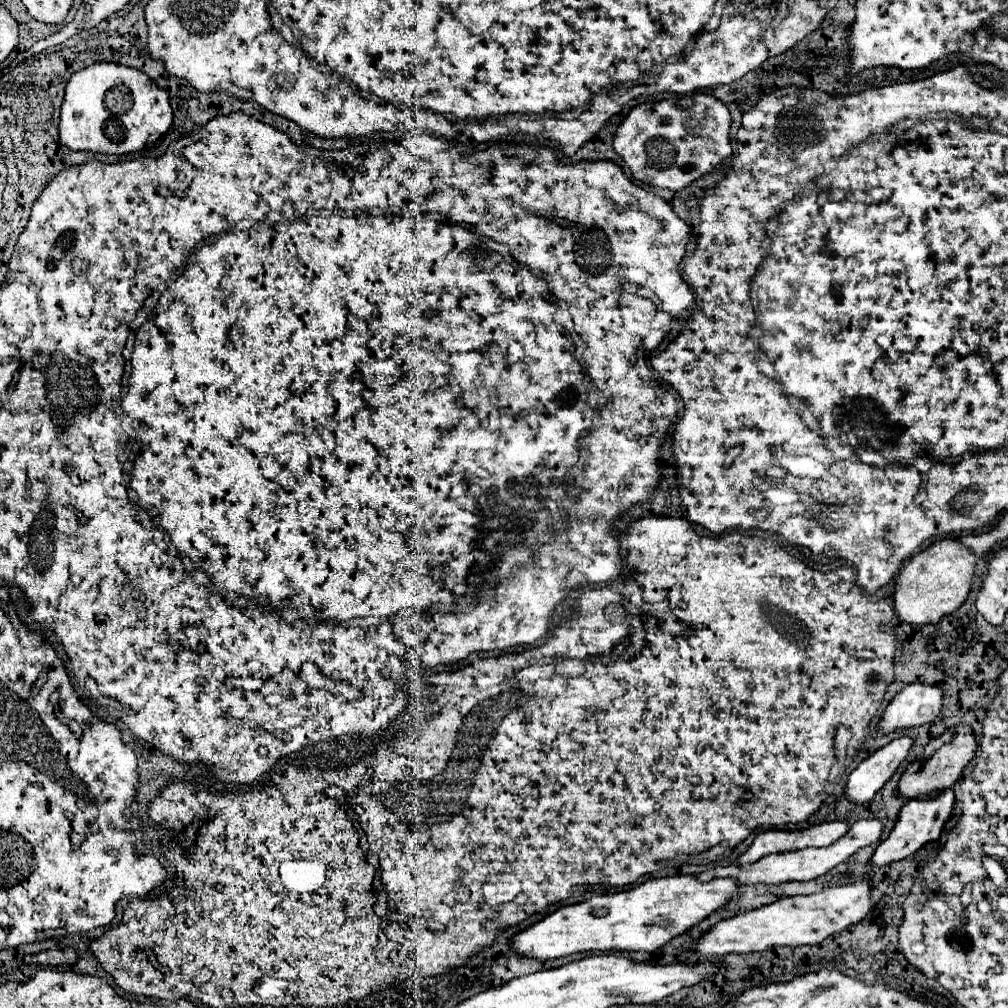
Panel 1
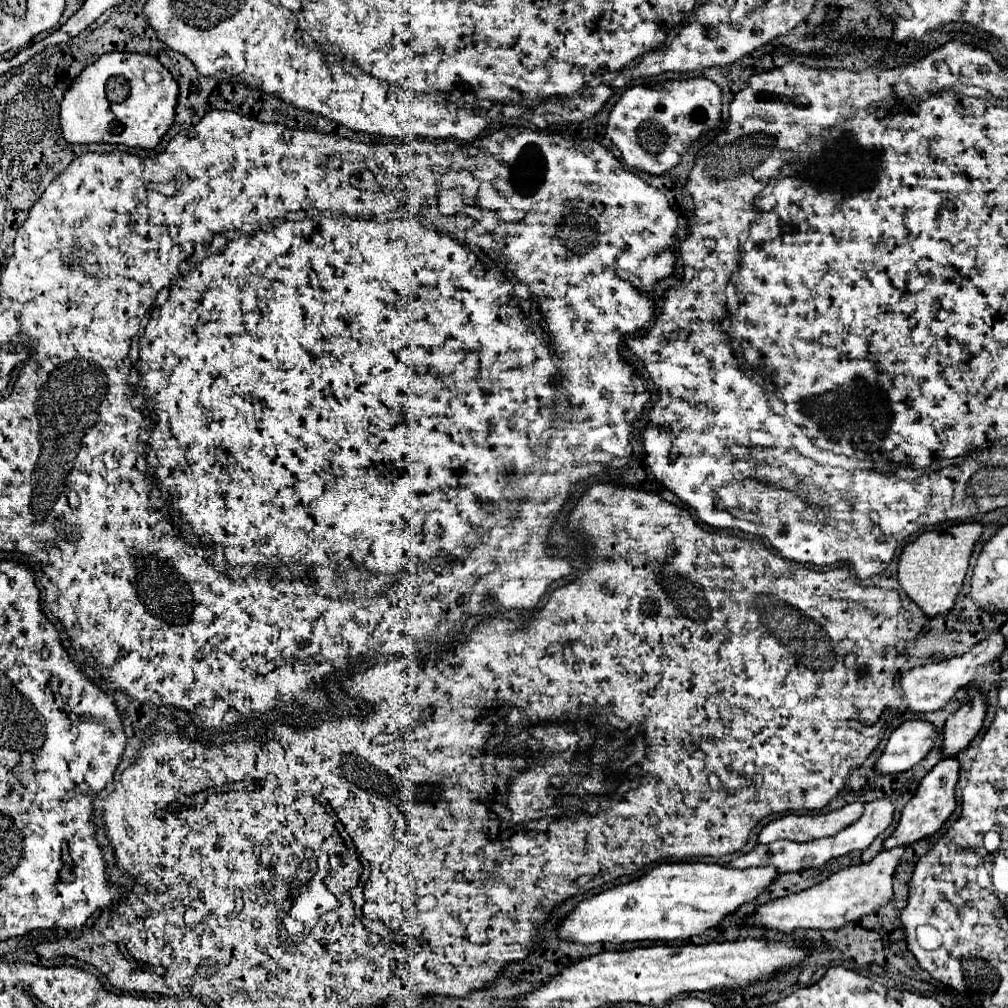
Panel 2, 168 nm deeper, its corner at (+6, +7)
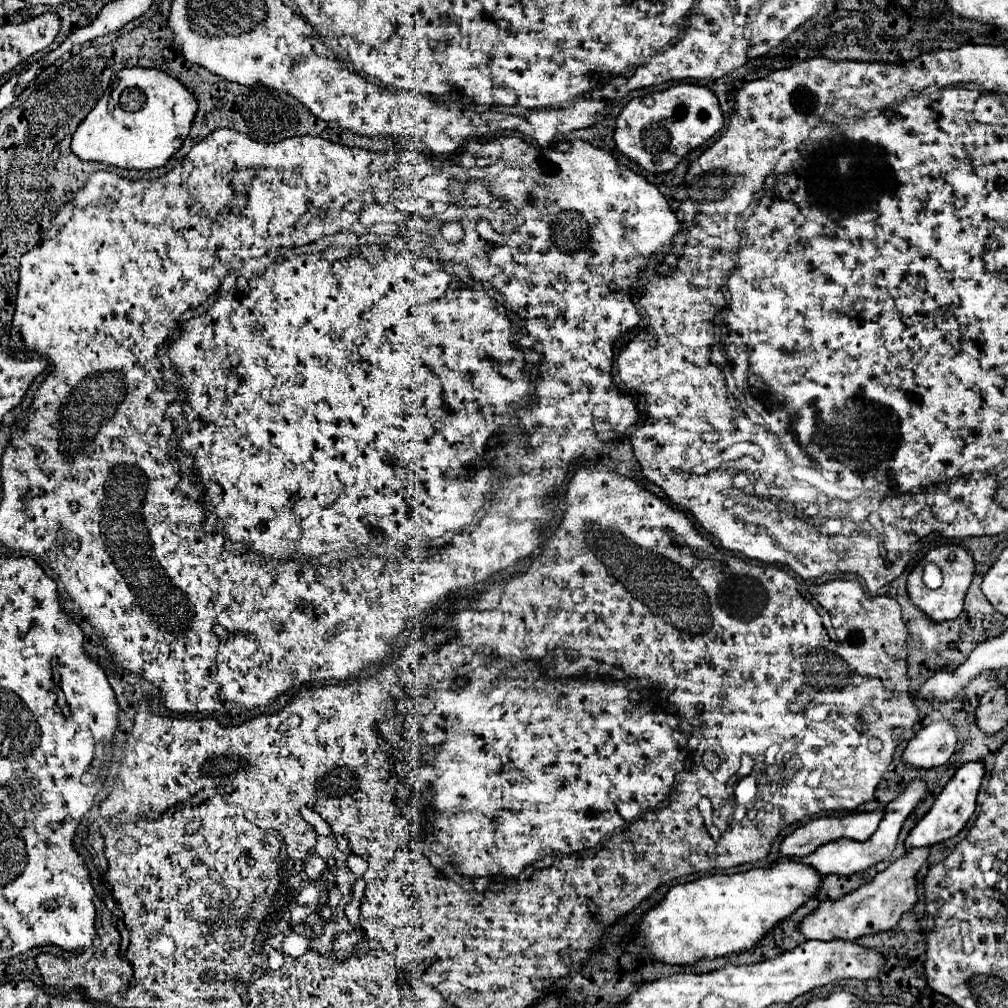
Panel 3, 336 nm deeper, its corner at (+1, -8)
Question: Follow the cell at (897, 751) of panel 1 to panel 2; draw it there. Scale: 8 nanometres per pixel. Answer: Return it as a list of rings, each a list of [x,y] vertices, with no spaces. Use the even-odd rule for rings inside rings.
[[[926,719],[904,721],[898,729],[892,731],[874,771],[886,775],[912,769],[930,753],[936,739],[938,733],[930,721]]]

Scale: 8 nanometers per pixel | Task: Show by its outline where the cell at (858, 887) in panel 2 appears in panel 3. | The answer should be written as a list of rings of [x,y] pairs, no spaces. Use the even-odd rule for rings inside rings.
[[[915,848],[909,854],[905,854],[903,858],[889,864],[885,870],[877,872],[877,876],[869,884],[863,884],[861,888],[857,888],[857,890],[853,890],[853,892],[849,892],[849,894],[845,894],[837,900],[823,900],[809,916],[805,916],[799,922],[799,932],[805,936],[805,940],[825,940],[825,942],[829,942],[829,940],[857,940],[865,934],[875,934],[875,932],[881,932],[881,930],[895,928],[901,914],[911,910],[913,904],[917,902],[915,876],[917,876],[919,868],[923,866],[923,862],[927,860],[927,854],[929,854],[929,848]]]

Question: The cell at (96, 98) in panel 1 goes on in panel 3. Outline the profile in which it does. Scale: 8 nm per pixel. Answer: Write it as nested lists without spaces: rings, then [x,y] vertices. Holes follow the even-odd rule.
[[[125,68],[113,76],[111,88],[107,88],[103,98],[77,126],[71,150],[81,160],[103,162],[119,168],[161,168],[187,138],[195,112],[197,102],[179,80],[157,68]]]

